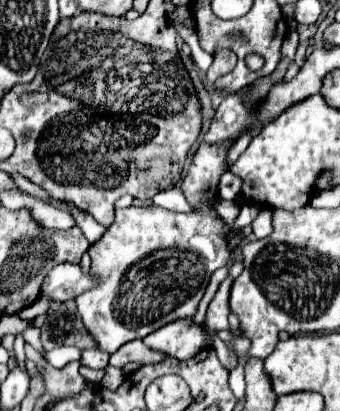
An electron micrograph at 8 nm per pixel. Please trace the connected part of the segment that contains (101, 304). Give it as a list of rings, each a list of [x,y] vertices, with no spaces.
[[[200,142],[188,176],[182,180],[182,192],[196,212],[180,214],[154,204],[120,208],[108,232],[90,246],[92,270],[100,276],[100,284],[80,294],[76,304],[84,326],[104,352],[116,352],[122,344],[144,338],[162,328],[162,324],[170,324],[170,320],[192,318],[210,276],[228,264],[226,232],[230,228],[208,206],[208,200],[218,194],[218,180],[226,170],[228,148],[226,142]]]

